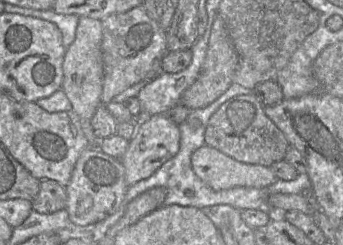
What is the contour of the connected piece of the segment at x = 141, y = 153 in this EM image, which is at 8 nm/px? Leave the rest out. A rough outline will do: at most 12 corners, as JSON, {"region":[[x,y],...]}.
{"region":[[143,117],[119,158],[128,186],[175,156],[178,125]]}

